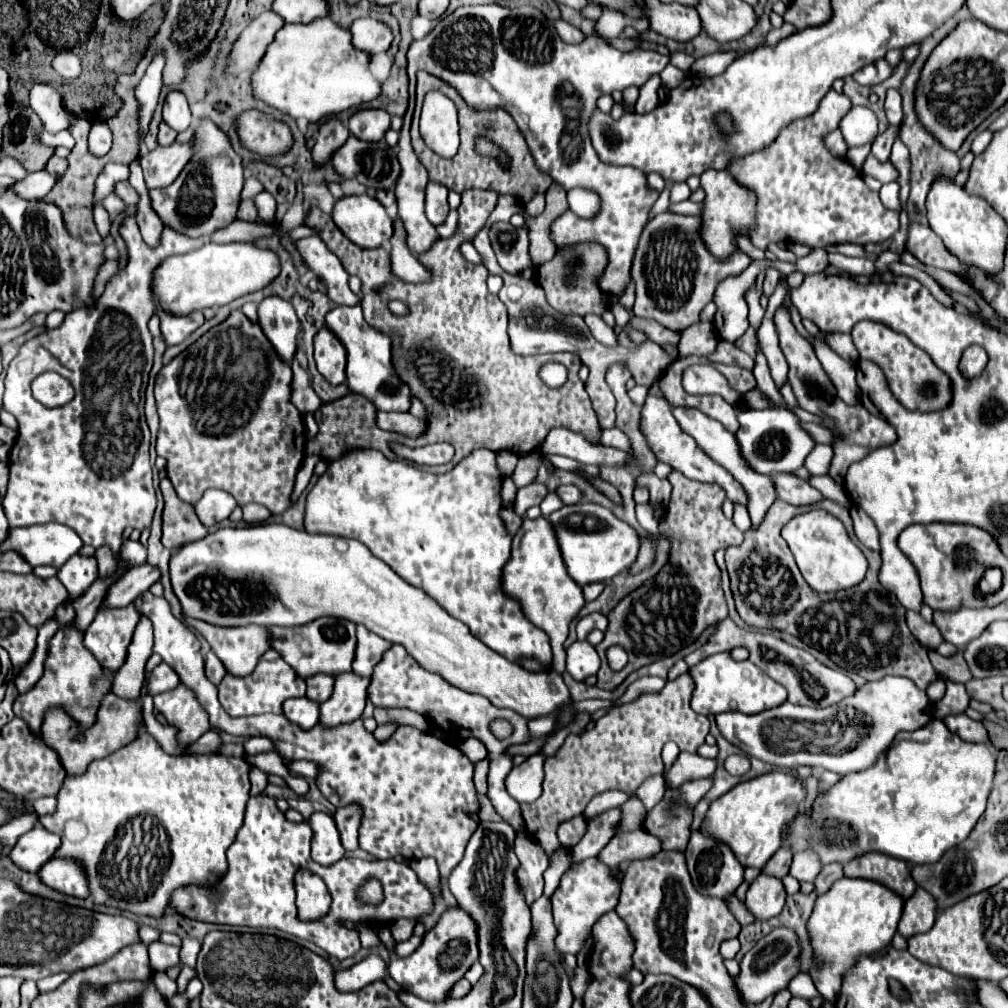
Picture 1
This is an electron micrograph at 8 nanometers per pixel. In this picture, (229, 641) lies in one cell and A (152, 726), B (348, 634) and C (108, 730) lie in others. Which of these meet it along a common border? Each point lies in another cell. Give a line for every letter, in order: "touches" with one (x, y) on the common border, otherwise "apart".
A: apart
B: touches (268, 638)
C: apart

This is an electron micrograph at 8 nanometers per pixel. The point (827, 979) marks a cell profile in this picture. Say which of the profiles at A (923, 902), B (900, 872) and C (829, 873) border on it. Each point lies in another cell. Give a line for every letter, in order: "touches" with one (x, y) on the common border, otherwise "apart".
A: touches (901, 915)
B: touches (876, 882)
C: touches (830, 886)

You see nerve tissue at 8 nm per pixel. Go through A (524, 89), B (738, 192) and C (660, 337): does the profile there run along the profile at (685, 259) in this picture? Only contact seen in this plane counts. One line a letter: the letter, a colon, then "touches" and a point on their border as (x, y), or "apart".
A: touches (635, 250)
B: touches (707, 245)
C: touches (657, 322)

